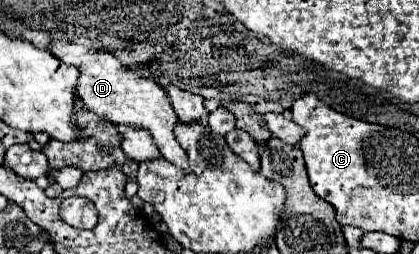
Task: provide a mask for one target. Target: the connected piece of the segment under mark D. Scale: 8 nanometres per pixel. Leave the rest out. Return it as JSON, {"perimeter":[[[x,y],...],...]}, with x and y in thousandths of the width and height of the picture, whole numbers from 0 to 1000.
{"perimeter":[[[141,154],[141,161],[122,169],[122,209],[131,209],[141,232],[155,232],[169,256],[179,256],[193,280],[189,327],[184,327],[184,374],[198,390],[198,406],[203,406],[203,421],[212,421],[212,437],[227,437],[236,461],[255,469],[270,492],[274,484],[313,492],[313,500],[356,516],[375,587],[403,642],[432,657],[437,673],[451,665],[446,602],[418,547],[418,492],[422,492],[427,461],[418,453],[408,398],[399,390],[399,366],[389,343],[322,295],[255,201],[227,201],[227,193],[208,193],[208,185]]]}

